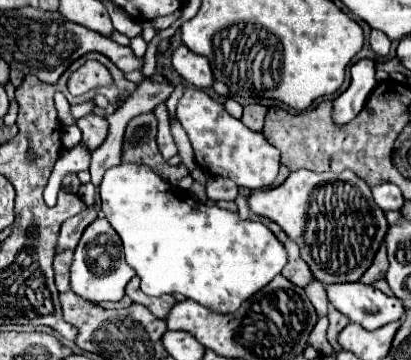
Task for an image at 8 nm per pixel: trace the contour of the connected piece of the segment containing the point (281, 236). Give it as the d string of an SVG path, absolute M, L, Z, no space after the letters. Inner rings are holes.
M251 213L251 219L255 219L255 221L261 221L263 225L267 225L267 227L269 227L269 229L275 233L275 237L277 237L281 243L285 243L285 241L287 241L287 235L283 233L283 229L281 229L279 225L275 225L271 219L267 219L267 217L259 217L259 215L253 215L253 213Z

